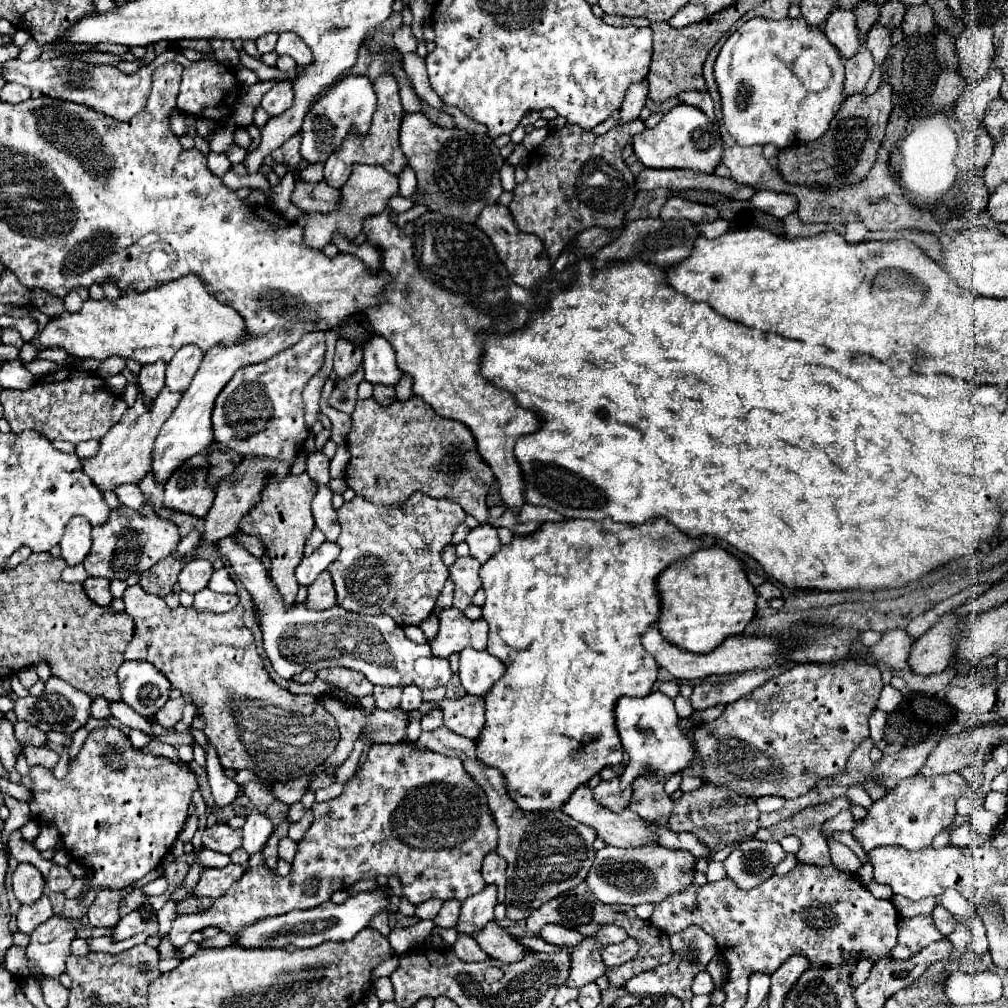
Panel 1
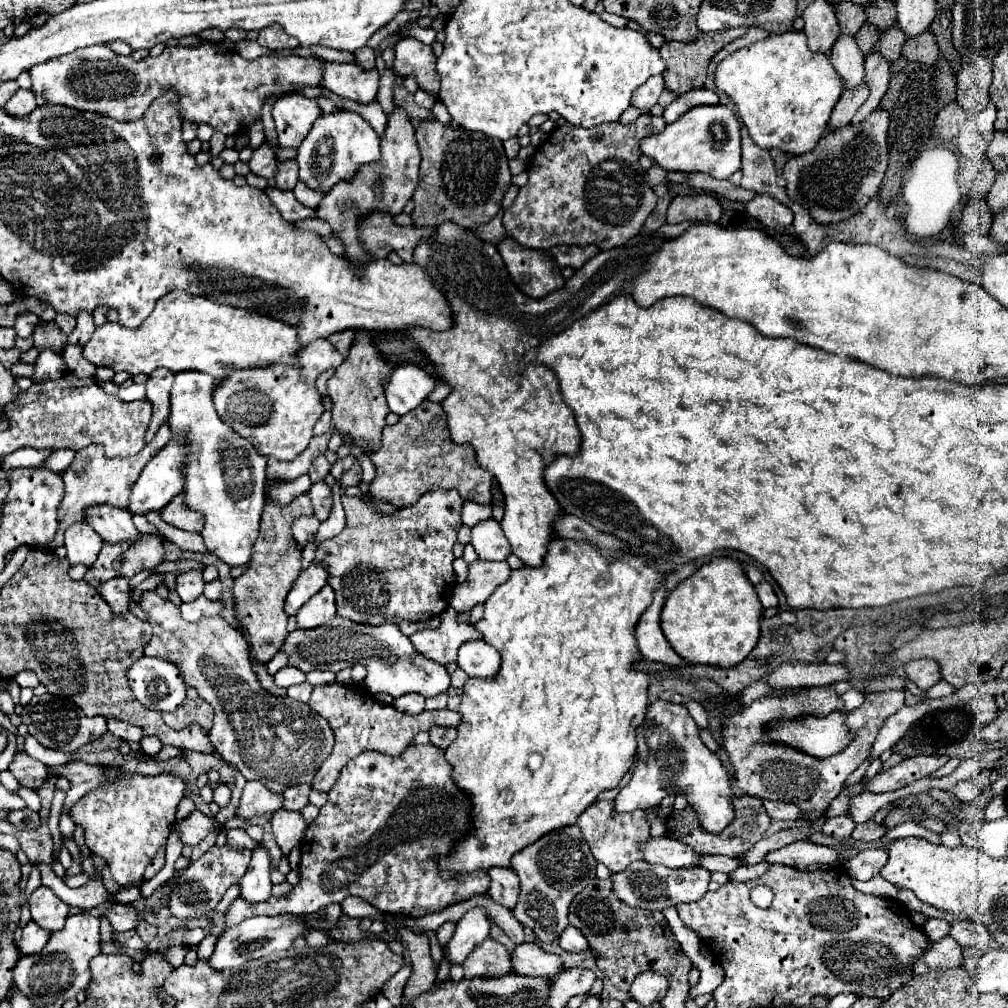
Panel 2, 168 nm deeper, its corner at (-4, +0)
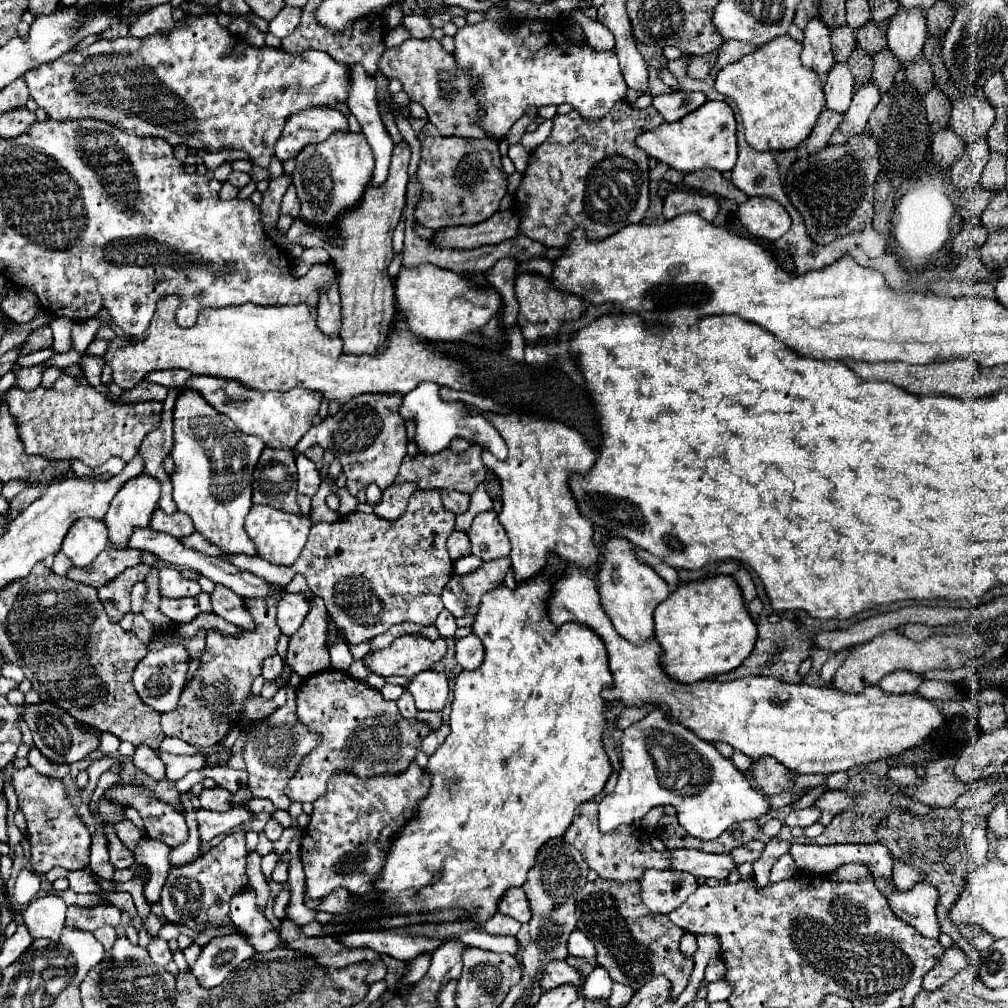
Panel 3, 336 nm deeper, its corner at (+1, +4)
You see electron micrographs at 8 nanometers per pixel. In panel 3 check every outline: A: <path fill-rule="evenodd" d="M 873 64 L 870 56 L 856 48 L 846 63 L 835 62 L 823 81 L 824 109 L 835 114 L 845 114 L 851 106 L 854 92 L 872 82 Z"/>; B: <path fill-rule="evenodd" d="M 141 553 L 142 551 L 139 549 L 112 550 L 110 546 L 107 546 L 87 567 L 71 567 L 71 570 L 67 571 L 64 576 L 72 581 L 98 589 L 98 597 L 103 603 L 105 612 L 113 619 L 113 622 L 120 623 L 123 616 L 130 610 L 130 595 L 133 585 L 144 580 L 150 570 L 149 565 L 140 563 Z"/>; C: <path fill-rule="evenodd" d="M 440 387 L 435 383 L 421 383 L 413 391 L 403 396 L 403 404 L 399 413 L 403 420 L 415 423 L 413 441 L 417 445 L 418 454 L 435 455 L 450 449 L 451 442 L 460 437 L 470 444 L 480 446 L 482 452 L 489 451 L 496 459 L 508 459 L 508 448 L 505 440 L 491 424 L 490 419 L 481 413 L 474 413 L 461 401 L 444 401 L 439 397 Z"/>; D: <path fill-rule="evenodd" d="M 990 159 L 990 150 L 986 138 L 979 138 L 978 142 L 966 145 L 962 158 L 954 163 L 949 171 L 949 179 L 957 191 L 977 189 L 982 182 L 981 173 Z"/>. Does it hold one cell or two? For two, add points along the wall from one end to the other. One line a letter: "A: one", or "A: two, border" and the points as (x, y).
A: two, border (846, 62), (853, 79), (854, 91)
B: two, border (139, 562), (128, 567), (98, 589)
C: one
D: one

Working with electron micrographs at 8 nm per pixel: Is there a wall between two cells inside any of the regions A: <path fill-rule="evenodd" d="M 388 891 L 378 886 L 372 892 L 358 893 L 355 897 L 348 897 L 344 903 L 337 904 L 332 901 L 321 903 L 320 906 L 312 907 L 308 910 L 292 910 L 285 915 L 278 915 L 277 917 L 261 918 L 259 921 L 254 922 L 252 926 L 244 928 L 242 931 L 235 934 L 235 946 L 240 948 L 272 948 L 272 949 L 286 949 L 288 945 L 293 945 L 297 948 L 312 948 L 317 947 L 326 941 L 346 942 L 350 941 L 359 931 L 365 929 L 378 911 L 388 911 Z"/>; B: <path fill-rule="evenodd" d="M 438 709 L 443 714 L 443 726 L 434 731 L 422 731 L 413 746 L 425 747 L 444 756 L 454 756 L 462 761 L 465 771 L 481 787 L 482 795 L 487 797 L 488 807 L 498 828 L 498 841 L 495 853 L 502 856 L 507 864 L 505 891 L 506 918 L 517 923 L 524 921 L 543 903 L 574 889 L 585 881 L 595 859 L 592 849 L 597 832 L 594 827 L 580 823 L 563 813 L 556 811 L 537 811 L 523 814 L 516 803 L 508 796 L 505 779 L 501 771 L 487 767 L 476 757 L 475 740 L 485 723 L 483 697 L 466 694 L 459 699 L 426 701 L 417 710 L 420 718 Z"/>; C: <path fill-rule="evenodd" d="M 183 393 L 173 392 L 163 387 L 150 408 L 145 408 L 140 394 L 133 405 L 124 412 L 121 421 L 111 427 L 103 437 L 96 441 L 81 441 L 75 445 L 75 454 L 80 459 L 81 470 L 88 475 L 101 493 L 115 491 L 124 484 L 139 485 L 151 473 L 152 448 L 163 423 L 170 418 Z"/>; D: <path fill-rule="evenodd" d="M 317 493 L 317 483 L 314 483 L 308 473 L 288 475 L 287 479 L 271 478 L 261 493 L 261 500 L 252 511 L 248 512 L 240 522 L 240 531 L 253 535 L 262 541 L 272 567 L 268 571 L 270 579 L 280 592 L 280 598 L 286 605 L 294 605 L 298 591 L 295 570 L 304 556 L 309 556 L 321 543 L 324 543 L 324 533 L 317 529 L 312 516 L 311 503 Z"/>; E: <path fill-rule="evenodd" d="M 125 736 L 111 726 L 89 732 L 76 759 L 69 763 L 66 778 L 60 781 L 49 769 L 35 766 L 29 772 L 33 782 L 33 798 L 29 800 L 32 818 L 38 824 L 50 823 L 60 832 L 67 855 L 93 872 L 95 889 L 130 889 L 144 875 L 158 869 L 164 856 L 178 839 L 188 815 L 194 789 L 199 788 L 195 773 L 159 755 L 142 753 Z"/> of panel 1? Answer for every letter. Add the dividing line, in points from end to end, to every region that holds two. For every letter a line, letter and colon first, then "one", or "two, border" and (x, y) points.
A: one
B: two, border (443, 726), (457, 734), (474, 740)
C: two, border (99, 440), (97, 451), (92, 456), (80, 459)
D: two, border (315, 526), (304, 541), (304, 555)
E: one

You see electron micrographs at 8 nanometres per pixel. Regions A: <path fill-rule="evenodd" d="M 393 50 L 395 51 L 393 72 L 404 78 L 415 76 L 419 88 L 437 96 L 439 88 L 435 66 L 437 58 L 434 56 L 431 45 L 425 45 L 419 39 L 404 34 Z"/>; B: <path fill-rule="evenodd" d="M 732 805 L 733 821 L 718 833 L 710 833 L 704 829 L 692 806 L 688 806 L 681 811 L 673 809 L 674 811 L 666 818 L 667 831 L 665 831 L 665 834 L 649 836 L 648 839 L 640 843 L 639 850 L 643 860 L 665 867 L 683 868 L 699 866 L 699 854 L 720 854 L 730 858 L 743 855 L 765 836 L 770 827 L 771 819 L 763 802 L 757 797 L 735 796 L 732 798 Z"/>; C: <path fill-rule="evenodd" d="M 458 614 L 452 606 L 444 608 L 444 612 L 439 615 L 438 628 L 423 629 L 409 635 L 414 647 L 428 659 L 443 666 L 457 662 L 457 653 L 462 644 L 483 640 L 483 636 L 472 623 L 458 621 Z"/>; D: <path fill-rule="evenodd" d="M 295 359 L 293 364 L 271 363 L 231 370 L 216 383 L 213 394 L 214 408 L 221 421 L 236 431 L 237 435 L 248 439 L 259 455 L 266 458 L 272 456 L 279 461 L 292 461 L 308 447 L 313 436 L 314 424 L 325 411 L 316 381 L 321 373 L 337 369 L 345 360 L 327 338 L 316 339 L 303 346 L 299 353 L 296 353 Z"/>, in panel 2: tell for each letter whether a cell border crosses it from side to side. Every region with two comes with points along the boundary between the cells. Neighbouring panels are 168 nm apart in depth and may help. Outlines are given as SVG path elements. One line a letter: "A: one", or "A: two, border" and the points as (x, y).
A: one
B: two, border (665, 834), (689, 844), (699, 853)
C: one
D: one

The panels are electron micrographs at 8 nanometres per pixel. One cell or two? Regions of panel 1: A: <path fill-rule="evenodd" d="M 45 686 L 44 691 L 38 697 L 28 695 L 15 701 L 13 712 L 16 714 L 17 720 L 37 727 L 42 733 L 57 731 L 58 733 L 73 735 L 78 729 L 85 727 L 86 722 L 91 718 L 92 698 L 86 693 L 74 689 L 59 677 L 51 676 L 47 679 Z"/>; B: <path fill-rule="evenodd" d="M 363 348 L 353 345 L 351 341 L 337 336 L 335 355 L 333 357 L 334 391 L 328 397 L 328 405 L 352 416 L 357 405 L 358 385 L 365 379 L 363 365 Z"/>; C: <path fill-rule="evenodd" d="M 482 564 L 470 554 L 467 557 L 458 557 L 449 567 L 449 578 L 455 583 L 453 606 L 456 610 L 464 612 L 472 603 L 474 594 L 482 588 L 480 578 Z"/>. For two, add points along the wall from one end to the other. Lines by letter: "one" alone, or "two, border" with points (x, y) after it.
A: one
B: two, border (361, 364), (347, 376), (336, 378)
C: one

